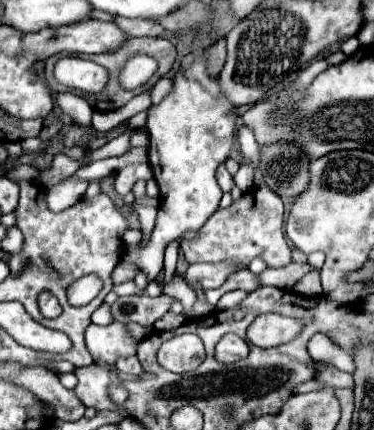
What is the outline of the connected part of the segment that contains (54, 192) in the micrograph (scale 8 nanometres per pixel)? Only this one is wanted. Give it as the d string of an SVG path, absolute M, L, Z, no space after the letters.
M71 176L53 187L46 189L47 206L53 212L59 212L71 205L85 195L89 183L83 183L83 180Z

